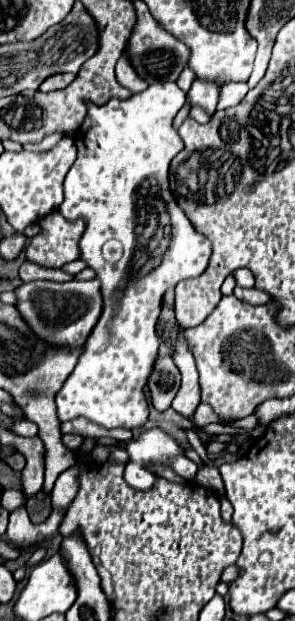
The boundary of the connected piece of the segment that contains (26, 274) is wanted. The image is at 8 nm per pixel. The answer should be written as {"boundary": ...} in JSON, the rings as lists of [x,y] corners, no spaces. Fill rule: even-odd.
{"boundary":[[[24,262],[18,271],[20,280],[22,282],[34,282],[34,280],[56,280],[56,282],[68,282],[74,276],[66,274],[64,270],[54,270],[54,268],[44,268],[40,264],[34,262]]]}

